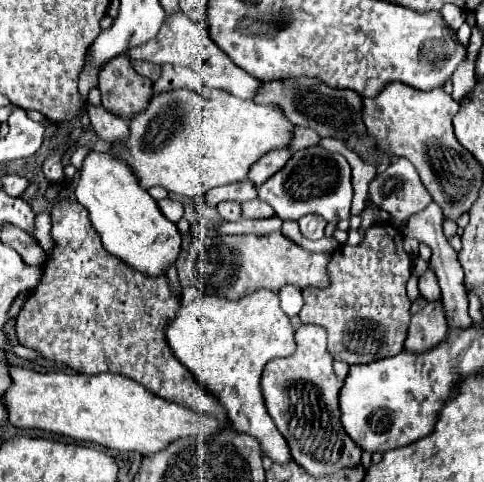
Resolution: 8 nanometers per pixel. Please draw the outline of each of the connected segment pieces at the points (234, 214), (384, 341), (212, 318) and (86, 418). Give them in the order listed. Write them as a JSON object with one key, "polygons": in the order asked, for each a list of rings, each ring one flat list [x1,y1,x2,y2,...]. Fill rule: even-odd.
{"polygons":[[[220,202,216,208,218,208,218,214,222,216,222,220,234,222,240,218,240,202]],[[384,222,382,226,368,228,366,238,364,238,362,244,358,244,358,246,344,244,336,252,332,252,332,262,328,266,328,274,330,274,330,286,328,288,324,288,324,290,320,290,320,288,304,288,302,290,304,306,300,310,300,320,302,320,302,324,322,326,328,332,328,350,334,354,334,358,342,360,342,362,346,362,350,366,354,366,354,364,372,364,376,360,382,360,382,358,388,358,388,356,396,356,398,352,402,352,404,350,404,338,408,334,408,324,410,324,410,300,406,296,406,282,408,282,408,278,412,274,412,260,410,260,410,256,404,250,404,234,398,232,394,226,390,226,388,222]],[[256,290,238,302,200,296,192,304,180,306,174,322,166,330,166,342,178,362,184,364,198,384,222,404,228,422,236,432,254,436,276,464,288,464,292,460,284,436,276,430,272,418,268,418,260,390,260,376,266,362,292,356,296,350,294,330,290,318,280,308,278,294]],[[12,366,12,386,4,394,4,404,8,408,8,418,18,428,38,428,46,432,54,432,60,436,70,436,82,442,94,442,110,450,122,452,140,452,142,456,164,450,164,446,172,444,176,438,184,436,212,436,220,432,220,422,210,414,198,414,192,408,178,406,176,402,164,400,142,384,126,378,122,374,62,374,62,372,32,372,26,368]]]}

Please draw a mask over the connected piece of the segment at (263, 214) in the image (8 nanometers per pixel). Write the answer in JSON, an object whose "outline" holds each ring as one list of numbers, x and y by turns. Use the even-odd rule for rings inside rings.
{"outline":[[252,200,242,204,242,218,268,218,274,216,276,212,262,200]]}

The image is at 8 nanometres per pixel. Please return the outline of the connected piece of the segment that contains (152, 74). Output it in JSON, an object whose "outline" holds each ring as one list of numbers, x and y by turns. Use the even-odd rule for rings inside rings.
{"outline":[[134,62,134,70,144,76,144,78,150,78,152,82,160,78,162,74,162,66,160,64,150,64,150,62]]}

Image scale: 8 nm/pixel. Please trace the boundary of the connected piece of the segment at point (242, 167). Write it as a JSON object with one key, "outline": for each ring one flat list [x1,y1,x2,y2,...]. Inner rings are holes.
{"outline":[[188,88,158,94,150,100,144,112,136,114,130,120,128,128,130,128,130,136,126,144,124,146,114,144,110,148,110,154,128,164,128,168,138,178,144,190,162,186,168,190,168,196,173,200,174,195,169,192,180,194,176,196,176,199,183,204,184,217,190,224,200,220,192,198,202,196,204,192,216,186,244,180,248,176,250,166,258,158,262,158,268,150,290,146,290,140,292,140,292,122,288,122,288,118,284,116,280,108,260,106,252,100,240,100,232,94,226,94,224,90,212,90,212,88,206,88,202,94,196,94,194,90,188,90]]}

